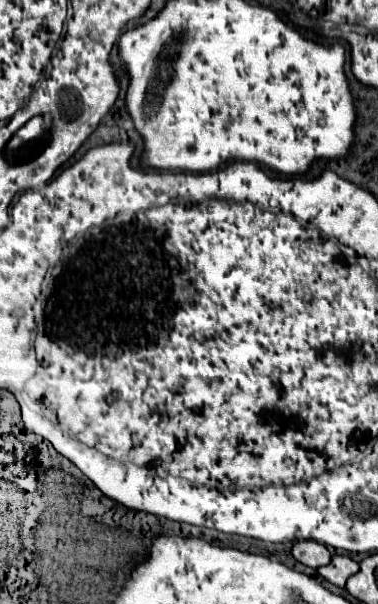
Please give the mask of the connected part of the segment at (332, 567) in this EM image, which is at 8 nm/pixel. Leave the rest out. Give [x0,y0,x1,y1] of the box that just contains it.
[317,555,359,587]

